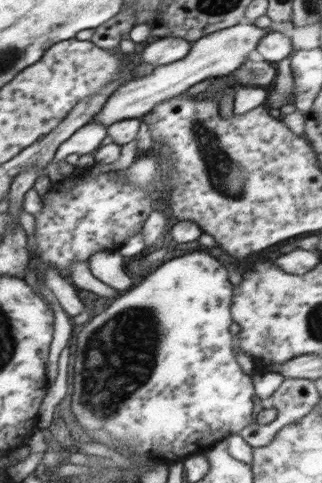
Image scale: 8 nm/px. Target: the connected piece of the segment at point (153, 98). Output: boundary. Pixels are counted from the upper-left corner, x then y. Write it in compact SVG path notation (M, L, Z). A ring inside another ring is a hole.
M243 21L236 26L217 30L192 42L188 54L179 61L157 66L150 75L141 77L135 75L134 79L118 87L108 98L102 110L94 115L93 120L104 126L110 126L126 119L141 119L156 105L164 103L179 94L186 92L191 86L206 81L212 77L226 76L232 73L248 59L248 54L257 48L257 44L267 29L256 27L253 23Z

